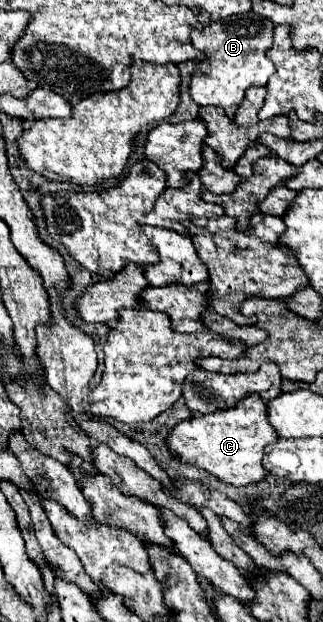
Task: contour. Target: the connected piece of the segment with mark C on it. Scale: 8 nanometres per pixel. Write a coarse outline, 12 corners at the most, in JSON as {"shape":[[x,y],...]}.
{"shape":[[267,403],[193,415],[169,451],[225,483],[267,477]]}

